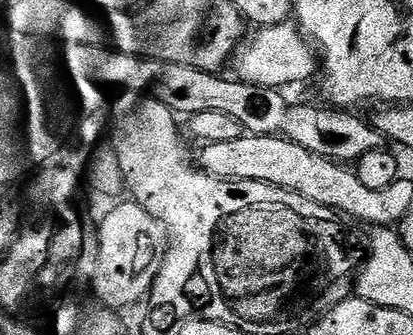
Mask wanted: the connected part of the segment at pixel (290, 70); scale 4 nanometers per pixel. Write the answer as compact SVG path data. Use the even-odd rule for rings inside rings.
M289 21L277 27L262 27L255 34L256 36L252 40L249 38L234 56L234 75L239 82L255 87L285 89L284 87L290 86L291 83L304 83L315 75L317 78L317 52L295 22Z

